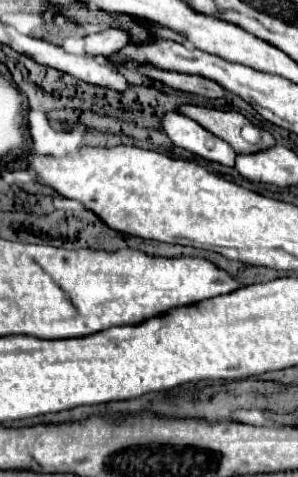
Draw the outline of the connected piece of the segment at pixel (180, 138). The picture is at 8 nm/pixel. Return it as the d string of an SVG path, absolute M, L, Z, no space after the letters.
M170 112L162 118L162 130L168 134L174 146L188 150L204 160L218 162L224 166L234 166L236 154L224 140L206 132L198 122L182 116L180 112Z

